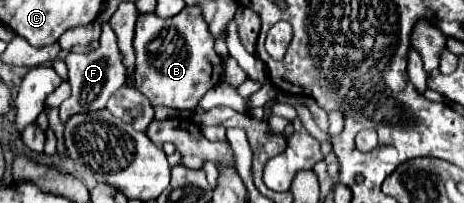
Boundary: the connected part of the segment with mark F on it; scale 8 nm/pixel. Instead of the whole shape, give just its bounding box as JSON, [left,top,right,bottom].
[60,23,126,123]

